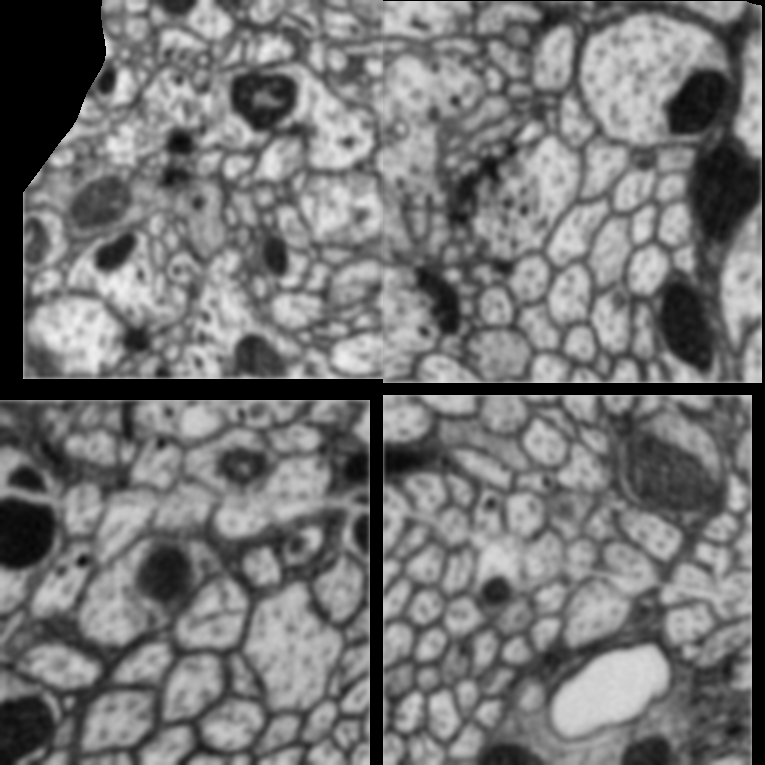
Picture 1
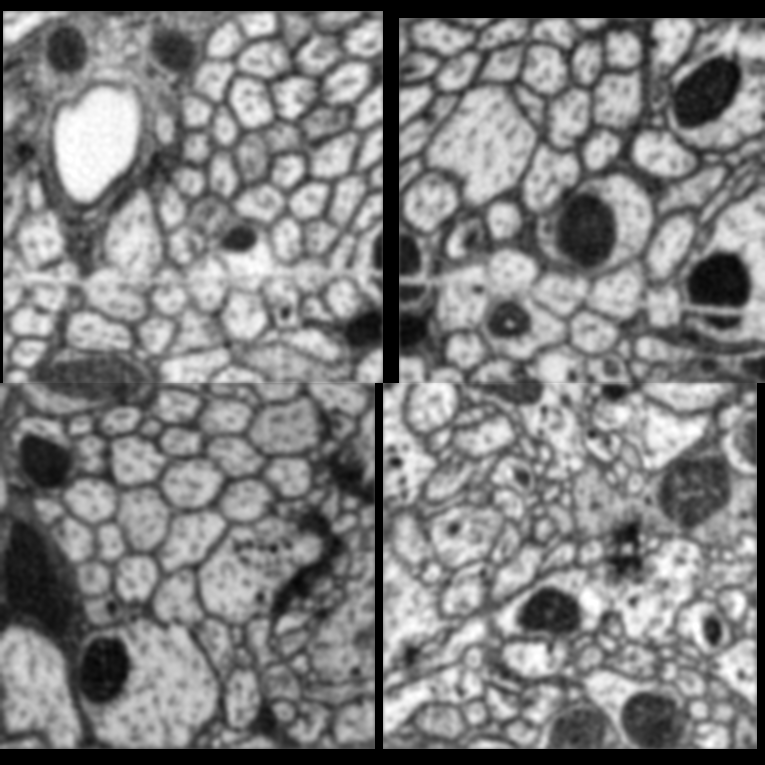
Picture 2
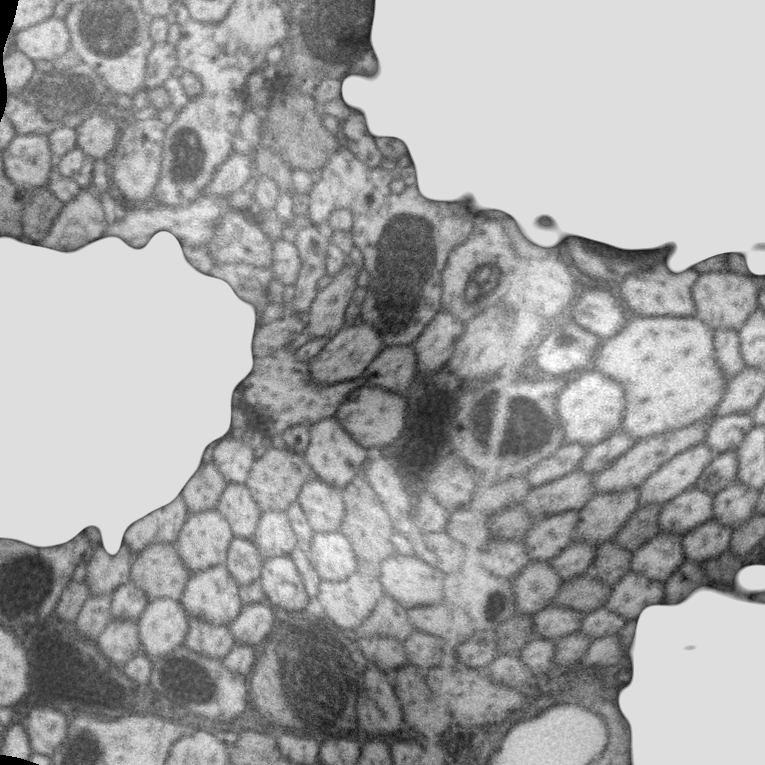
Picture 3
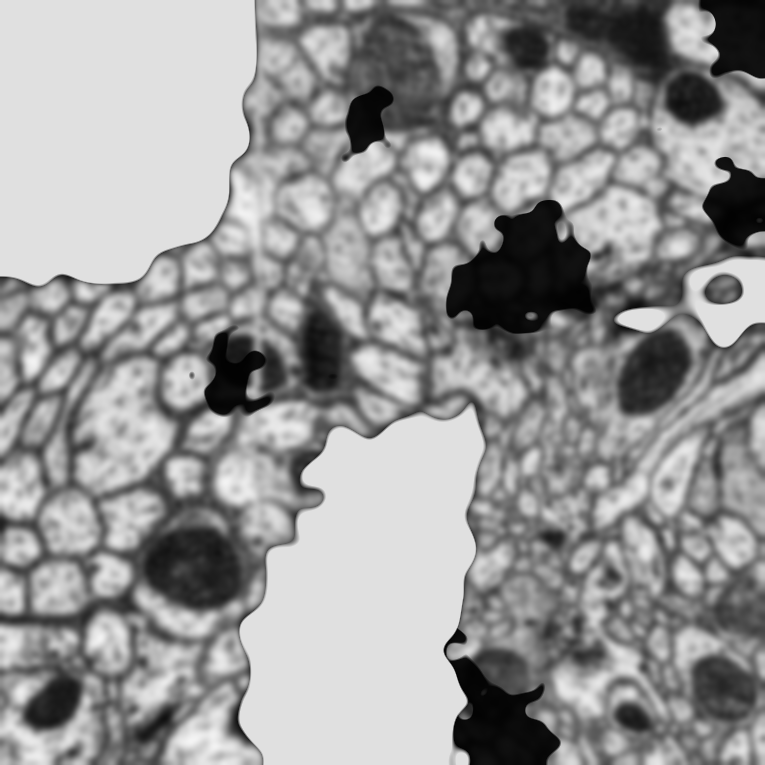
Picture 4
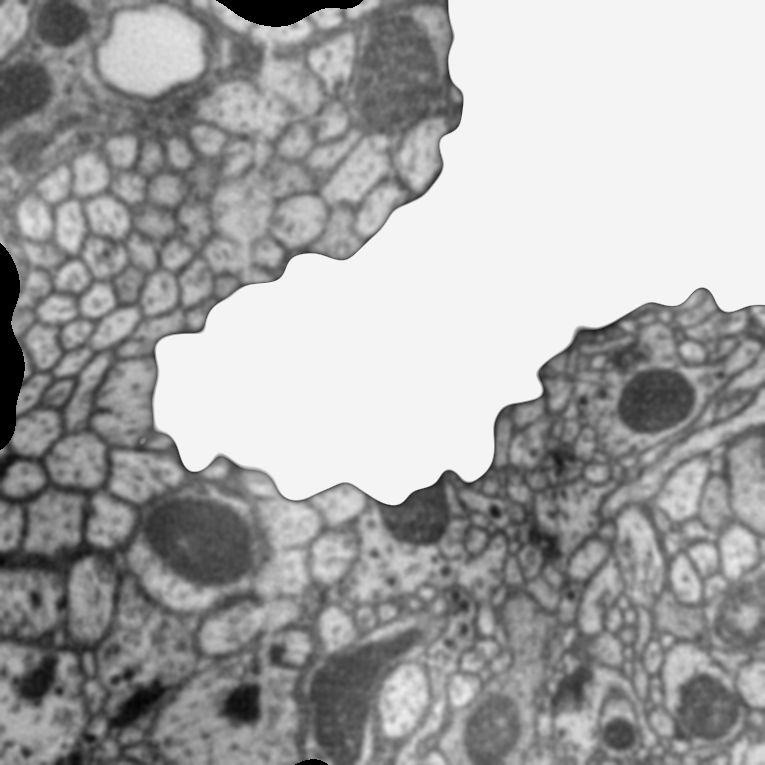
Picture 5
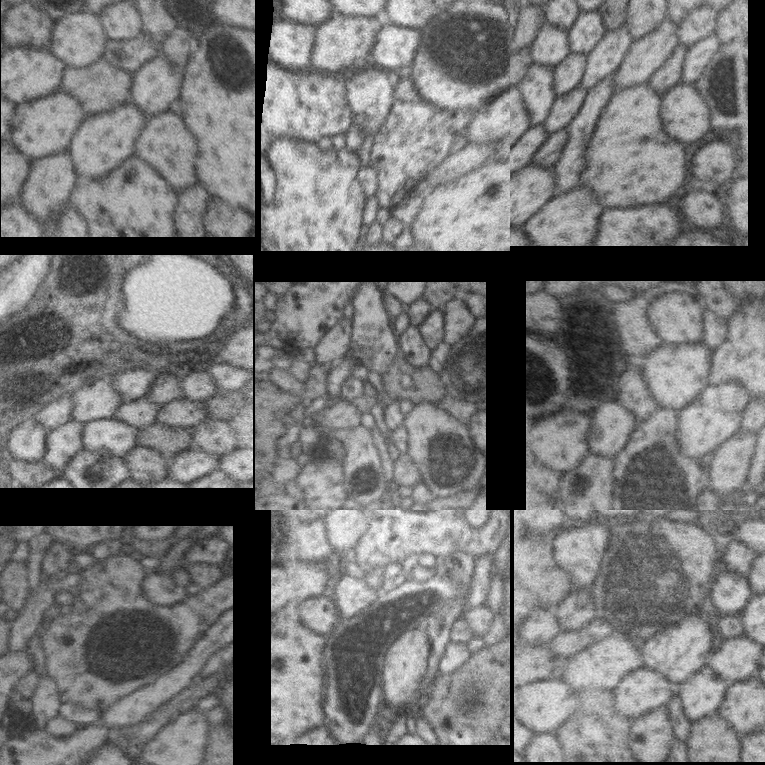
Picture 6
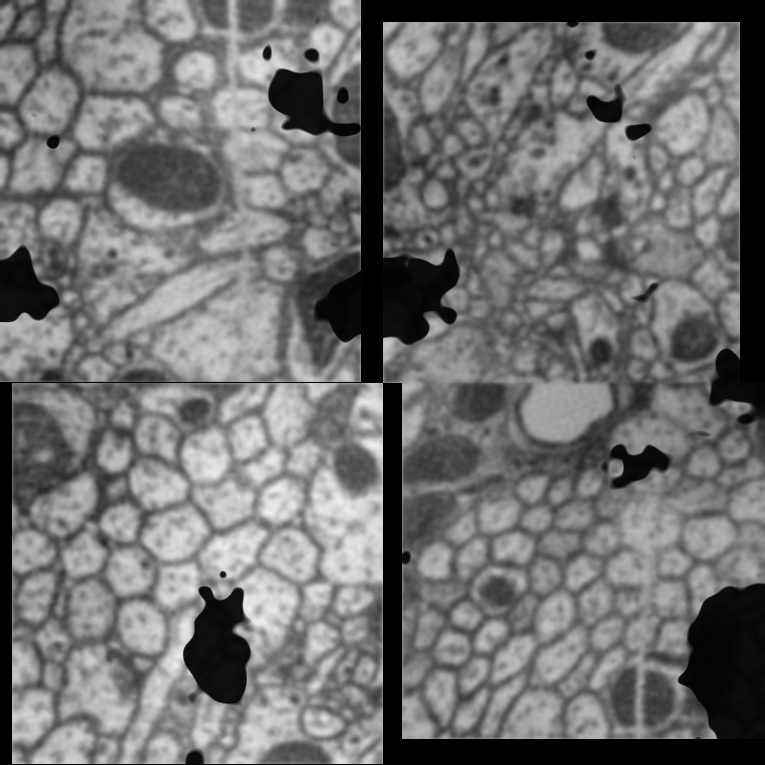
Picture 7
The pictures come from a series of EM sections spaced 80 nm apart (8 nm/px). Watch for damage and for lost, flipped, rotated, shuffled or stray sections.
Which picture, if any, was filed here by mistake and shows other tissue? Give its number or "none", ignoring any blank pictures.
none

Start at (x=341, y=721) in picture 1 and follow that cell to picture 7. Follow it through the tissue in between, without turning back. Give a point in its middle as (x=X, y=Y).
(x=476, y=671)

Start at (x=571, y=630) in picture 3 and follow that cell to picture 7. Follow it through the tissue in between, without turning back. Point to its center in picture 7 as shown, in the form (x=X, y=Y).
(x=576, y=515)

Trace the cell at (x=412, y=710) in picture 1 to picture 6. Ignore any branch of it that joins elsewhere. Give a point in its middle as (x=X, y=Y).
(x=94, y=475)

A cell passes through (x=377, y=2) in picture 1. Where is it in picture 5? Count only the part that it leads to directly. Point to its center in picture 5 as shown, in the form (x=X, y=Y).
(x=717, y=510)

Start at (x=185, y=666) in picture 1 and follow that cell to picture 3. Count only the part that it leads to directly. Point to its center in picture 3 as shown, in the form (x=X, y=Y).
(x=722, y=299)

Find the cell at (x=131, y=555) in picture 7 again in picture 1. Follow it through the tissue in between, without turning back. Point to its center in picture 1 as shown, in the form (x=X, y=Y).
(x=538, y=326)

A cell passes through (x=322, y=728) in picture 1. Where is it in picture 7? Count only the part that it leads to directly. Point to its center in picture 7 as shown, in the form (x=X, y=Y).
(x=470, y=711)

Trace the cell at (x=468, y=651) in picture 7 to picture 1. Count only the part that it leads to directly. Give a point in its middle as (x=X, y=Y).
(x=364, y=760)

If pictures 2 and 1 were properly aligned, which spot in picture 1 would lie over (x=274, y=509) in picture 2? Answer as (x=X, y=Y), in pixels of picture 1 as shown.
(x=514, y=265)

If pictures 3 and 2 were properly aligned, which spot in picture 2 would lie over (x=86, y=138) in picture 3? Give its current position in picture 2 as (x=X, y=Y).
(x=535, y=710)

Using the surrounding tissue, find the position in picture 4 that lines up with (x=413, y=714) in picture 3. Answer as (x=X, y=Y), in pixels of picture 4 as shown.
(x=284, y=61)

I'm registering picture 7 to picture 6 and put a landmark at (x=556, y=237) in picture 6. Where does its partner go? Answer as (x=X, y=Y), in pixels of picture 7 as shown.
(x=42, y=129)

